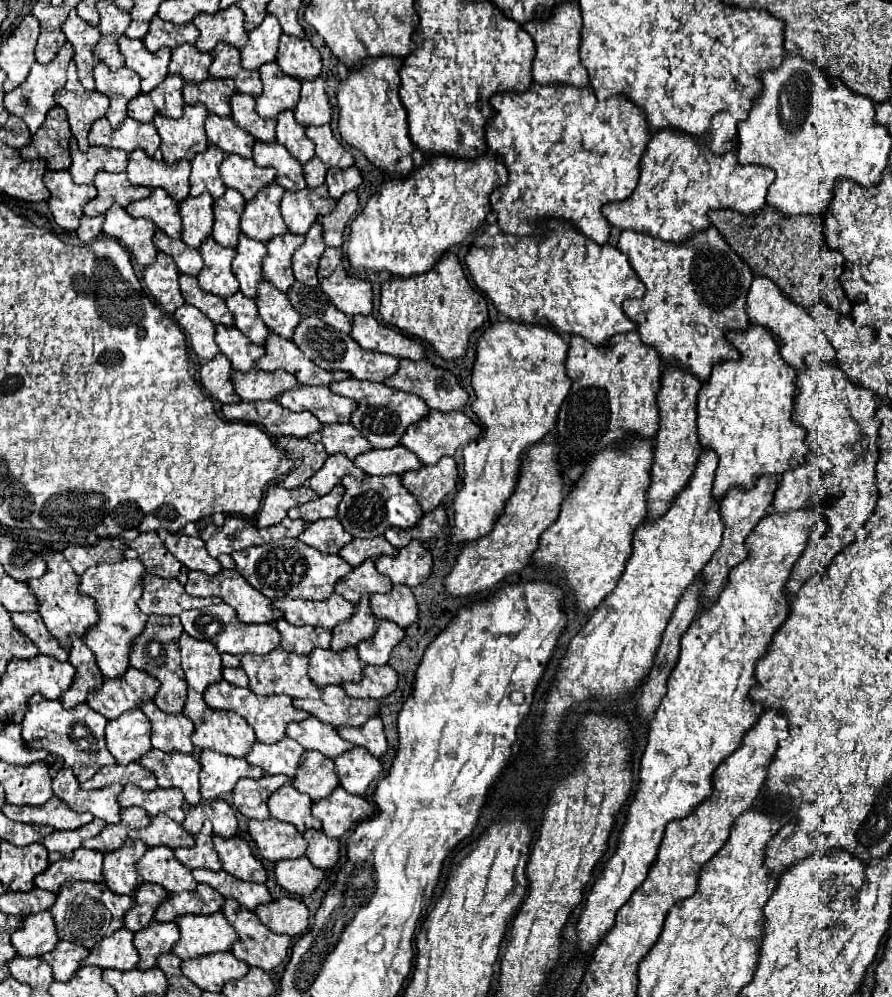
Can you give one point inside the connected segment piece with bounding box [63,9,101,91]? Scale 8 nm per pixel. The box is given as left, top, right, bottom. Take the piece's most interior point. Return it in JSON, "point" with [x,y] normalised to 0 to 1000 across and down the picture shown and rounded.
{"point":[89,33]}

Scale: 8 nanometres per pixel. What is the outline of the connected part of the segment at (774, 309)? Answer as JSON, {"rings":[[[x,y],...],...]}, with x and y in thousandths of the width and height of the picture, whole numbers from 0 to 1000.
{"rings":[[[860,278],[844,280],[844,286],[837,296],[837,316],[840,316],[842,324],[853,326],[871,340],[873,354],[876,354],[878,362],[885,364],[887,368],[891,368],[893,372],[898,372],[902,368],[902,358],[907,354],[916,354],[918,360],[925,364],[936,362],[936,350],[929,346],[925,334],[920,334],[916,322],[907,316],[905,310],[885,302],[864,280],[860,280]]]}

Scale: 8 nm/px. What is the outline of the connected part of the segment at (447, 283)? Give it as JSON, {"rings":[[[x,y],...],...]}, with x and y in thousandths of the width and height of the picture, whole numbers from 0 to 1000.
{"rings":[[[510,254],[494,258],[494,262],[490,262],[490,266],[472,278],[436,280],[427,288],[425,314],[432,324],[481,344],[490,358],[499,362],[521,358],[528,334],[541,328],[541,324],[548,320],[546,302],[526,286]]]}

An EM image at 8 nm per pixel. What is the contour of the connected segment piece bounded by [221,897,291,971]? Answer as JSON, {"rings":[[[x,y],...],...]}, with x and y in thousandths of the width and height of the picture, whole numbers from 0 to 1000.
{"rings":[[[254,900],[252,908],[248,908],[248,916],[252,916],[252,922],[268,938],[268,942],[259,948],[259,956],[266,962],[275,964],[279,970],[304,974],[322,960],[326,942],[293,928],[293,924],[279,916],[279,912],[270,912],[266,904],[257,904]]]}

